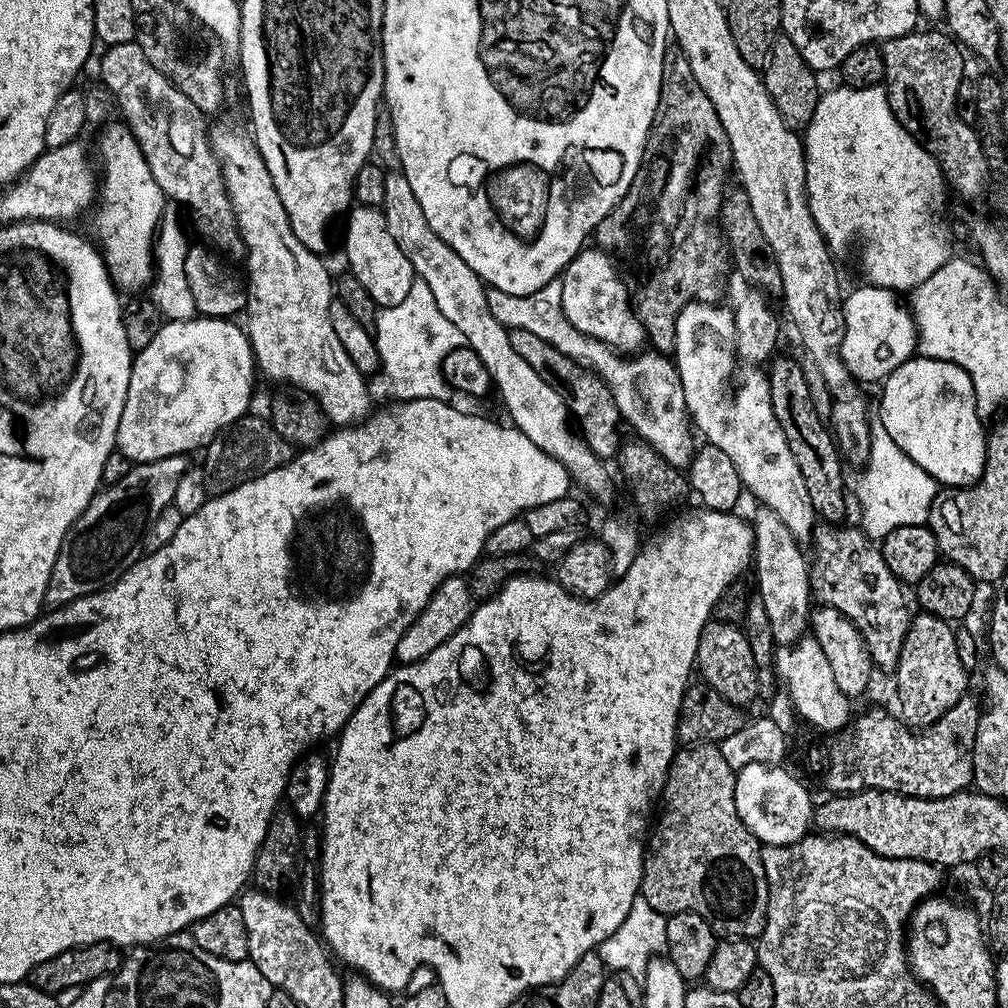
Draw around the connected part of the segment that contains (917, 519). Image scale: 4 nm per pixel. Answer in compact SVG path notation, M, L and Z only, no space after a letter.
M879 422L872 424L872 445L868 451L868 462L861 472L864 473L856 484L856 496L854 492L855 503L856 500L860 503L858 524L873 541L883 540L890 530L898 526L914 526L927 521L932 499L938 491L936 479L926 474L910 454L903 452Z

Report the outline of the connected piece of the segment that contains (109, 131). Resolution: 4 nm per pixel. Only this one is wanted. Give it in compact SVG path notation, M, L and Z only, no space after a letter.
M109 123L101 131L105 131L100 136L100 164L98 160L102 179L98 184L98 199L90 212L92 232L96 235L94 240L102 253L105 267L108 268L114 264L118 268L140 268L140 270L144 270L146 268L146 252L154 252L154 233L160 226L166 197L164 191L158 186L158 182L154 182L154 174L150 174L150 166L146 166L146 158L127 123L116 123Z

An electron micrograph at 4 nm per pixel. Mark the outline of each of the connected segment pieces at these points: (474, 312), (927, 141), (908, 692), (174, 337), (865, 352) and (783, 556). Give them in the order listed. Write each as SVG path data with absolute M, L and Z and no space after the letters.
M399 170L385 171L384 181L386 190L382 190L384 203L382 211L386 218L386 225L398 244L398 249L406 254L410 260L415 275L426 286L430 286L430 294L434 294L434 302L438 302L438 310L458 326L458 330L464 335L467 347L478 354L482 366L490 374L495 391L500 391L500 400L508 411L511 423L534 446L538 446L547 456L552 456L560 463L573 481L576 480L596 500L608 504L612 500L612 476L601 457L595 456L590 446L584 440L583 435L574 427L570 419L570 413L566 402L562 402L562 396L554 390L554 386L542 382L538 378L534 366L514 350L509 329L490 314L490 302L488 301L488 288L434 230L430 230L430 222L426 222L426 214L422 214L422 206L418 206L418 198L414 198L414 189L410 182L406 182L404 173Z
M913 30L905 34L905 36L899 36L893 40L883 41L880 53L882 54L882 62L884 63L884 83L883 87L888 93L888 101L890 102L890 110L894 114L894 118L898 118L898 122L904 129L913 136L918 143L920 143L926 151L929 152L935 158L936 164L940 167L940 171L944 173L946 177L946 184L949 189L952 188L961 196L964 200L980 200L988 192L988 178L990 178L990 171L987 166L986 158L983 156L982 144L979 142L979 136L976 133L975 128L969 121L963 120L962 117L956 113L956 99L960 96L960 83L964 80L964 56L961 45L957 43L955 39L947 31L941 30L941 32L920 32L921 30Z
M919 615L911 617L900 662L894 673L896 696L900 699L899 719L913 730L928 728L938 722L938 718L942 718L942 714L946 714L946 710L965 695L964 687L970 676L969 669L962 666L962 658L958 658L953 625L937 616Z
M228 318L161 323L154 342L135 353L116 447L137 464L203 449L217 432L249 411L258 365L248 333Z
M863 286L845 295L842 300L844 309L844 337L840 343L840 357L858 382L876 380L883 382L902 362L913 359L917 351L917 330L912 314L902 303L901 297L891 288Z
M757 507L756 517L751 517L754 534L754 569L756 568L755 591L762 598L762 606L766 606L766 615L770 618L770 626L776 635L777 645L791 646L801 639L810 628L810 597L812 586L808 582L809 561L803 552L801 543L782 523L782 518L774 514L774 510Z

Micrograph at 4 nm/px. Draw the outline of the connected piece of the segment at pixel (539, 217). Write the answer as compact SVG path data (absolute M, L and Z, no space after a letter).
M515 156L513 160L499 161L484 171L478 186L484 187L484 200L488 200L496 224L508 232L510 242L530 246L540 241L544 224L548 224L548 200L552 200L552 192L548 192L548 176L544 176L540 168L532 168L530 158Z

